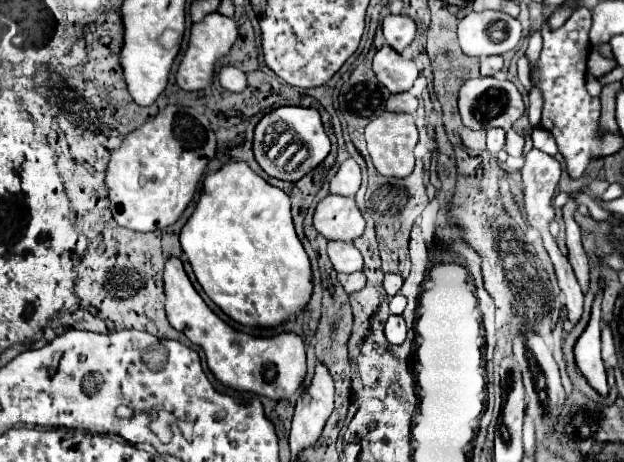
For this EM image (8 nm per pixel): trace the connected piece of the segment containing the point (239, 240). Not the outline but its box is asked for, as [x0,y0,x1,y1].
[180,161,312,327]

